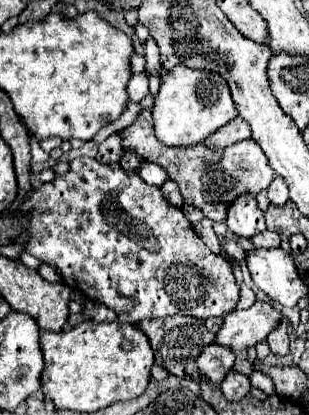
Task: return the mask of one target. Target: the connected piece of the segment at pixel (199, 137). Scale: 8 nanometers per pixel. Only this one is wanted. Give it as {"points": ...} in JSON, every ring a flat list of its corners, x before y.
{"points":[[175,66,161,80,161,90,155,96,153,122,155,136,165,146,187,148,203,142,207,136,229,124,237,116,235,102,229,96,227,82,207,70,191,70,187,66]]}

